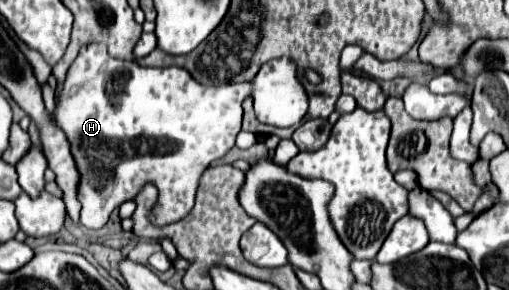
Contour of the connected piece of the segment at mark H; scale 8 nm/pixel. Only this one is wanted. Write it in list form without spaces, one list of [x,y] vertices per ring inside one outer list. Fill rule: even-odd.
[[[87,43],[87,47],[83,47],[83,51],[75,57],[75,63],[71,63],[67,79],[61,85],[61,93],[55,103],[55,123],[63,129],[71,143],[71,155],[75,155],[81,183],[83,179],[153,177],[153,183],[159,189],[159,199],[149,213],[149,221],[161,227],[183,219],[191,211],[201,173],[211,165],[211,161],[221,159],[235,145],[235,137],[241,131],[241,101],[248,95],[255,99],[257,119],[275,127],[297,127],[309,107],[307,91],[297,77],[297,65],[287,57],[265,63],[251,82],[224,83],[215,87],[197,83],[181,67],[141,67],[133,61],[109,57],[101,43]]]

